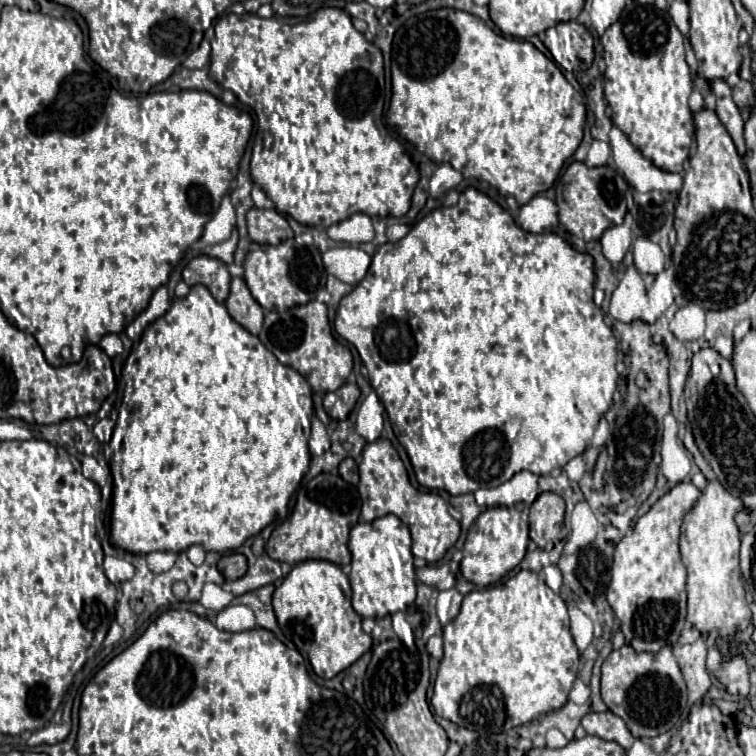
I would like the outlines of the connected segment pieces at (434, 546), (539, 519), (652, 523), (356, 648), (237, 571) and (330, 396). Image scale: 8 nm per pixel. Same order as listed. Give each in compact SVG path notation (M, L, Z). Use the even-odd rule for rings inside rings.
M378 439L376 443L368 443L362 449L362 463L358 465L360 471L360 499L362 499L362 519L374 521L376 517L384 517L386 513L394 513L408 525L412 533L412 553L428 563L434 563L444 557L444 553L456 543L460 535L460 523L452 519L448 513L448 503L440 495L420 493L416 487L410 485L406 467L398 457L398 451L392 447L388 439Z
M540 493L530 507L530 539L540 549L552 549L564 523L564 499L556 493Z
M682 481L672 487L666 495L662 495L646 515L642 515L634 529L616 545L614 549L614 565L612 565L612 581L608 585L608 603L612 605L620 629L626 637L626 643L636 651L660 651L664 645L672 645L680 631L686 627L686 567L680 561L678 537L684 515L696 505L700 497L700 489L692 481Z
M302 561L294 565L272 595L272 607L284 637L308 657L312 671L322 679L332 679L372 647L372 637L362 631L362 617L352 609L351 596L348 577L330 561Z
M242 553L224 555L224 557L218 561L218 569L220 569L220 573L224 575L226 581L240 579L240 577L246 573L246 557L244 557Z
M344 383L340 389L324 395L324 409L332 419L346 419L360 397L356 383Z

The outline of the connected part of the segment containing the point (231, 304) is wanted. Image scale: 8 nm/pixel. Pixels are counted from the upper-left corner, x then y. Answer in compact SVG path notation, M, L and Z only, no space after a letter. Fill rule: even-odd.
M242 277L232 279L230 297L226 301L226 309L236 323L240 323L252 335L258 335L264 321L264 309L254 301L248 291L248 285Z

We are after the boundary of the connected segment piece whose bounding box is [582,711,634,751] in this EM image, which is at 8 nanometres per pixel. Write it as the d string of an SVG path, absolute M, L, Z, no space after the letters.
M604 711L604 713L588 713L584 719L582 719L582 727L586 729L586 733L590 735L596 735L600 739L606 739L606 741L616 741L618 745L622 745L626 751L632 747L634 743L634 737L632 733L628 731L626 723L614 715L612 711Z

